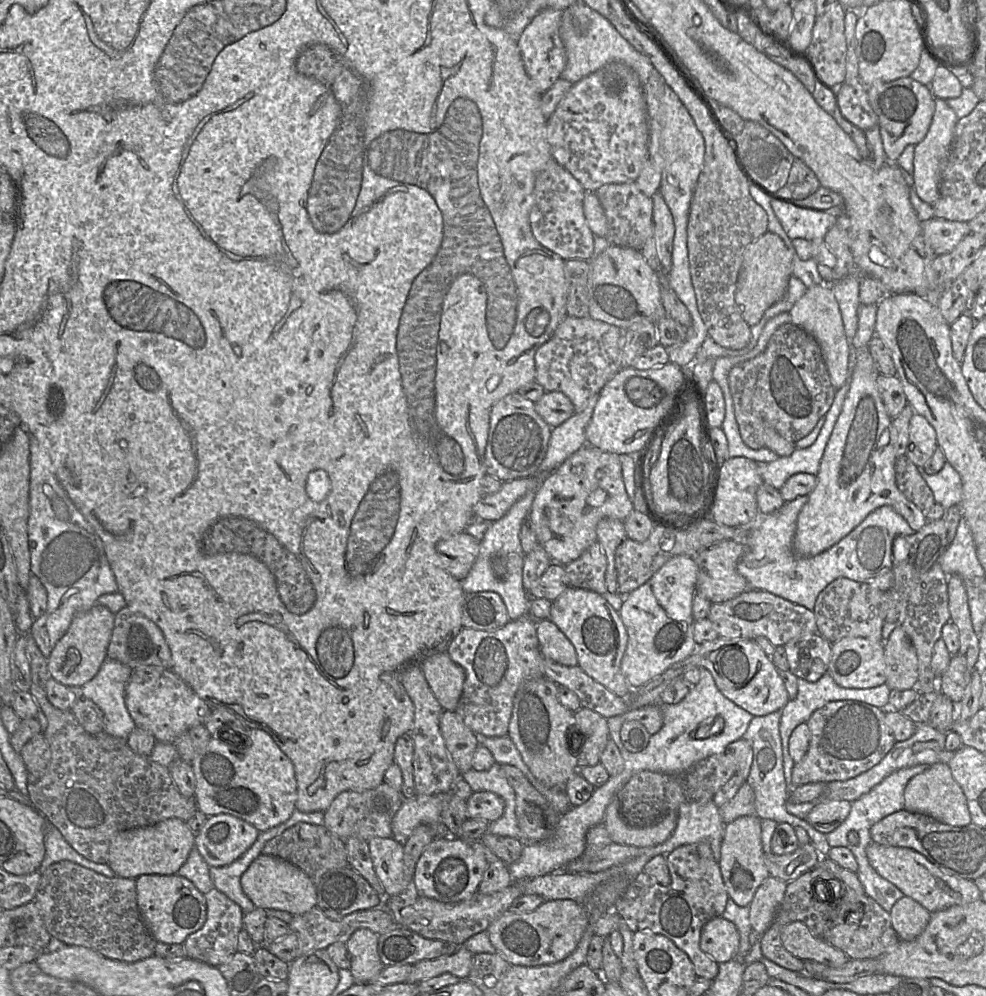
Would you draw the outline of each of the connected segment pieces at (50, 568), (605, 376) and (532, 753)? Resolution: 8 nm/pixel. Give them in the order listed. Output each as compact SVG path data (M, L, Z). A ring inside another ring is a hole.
M29 434L29 447L30 485L27 533L30 569L31 573L41 581L47 591L47 609L41 617L33 621L28 634L34 639L43 656L48 659L56 643L68 630L75 615L91 609L98 603L97 600L101 595L118 592L118 585L105 554L101 538L59 484L48 453L37 438L31 434Z
M566 316L553 336L535 353L535 380L545 392L560 391L572 402L575 412L582 411L588 400L599 395L604 385L621 369L621 343L624 331L620 328L595 320L590 316L576 318Z
M545 676L524 681L514 696L508 735L532 774L548 787L566 788L568 780L578 771L577 761L571 753L570 745L573 715L574 712L559 702L558 686Z

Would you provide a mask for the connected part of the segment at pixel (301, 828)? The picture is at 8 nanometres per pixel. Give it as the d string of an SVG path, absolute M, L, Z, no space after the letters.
M297 823L266 842L262 854L276 856L292 863L304 871L316 886L327 872L349 865L345 841L323 824Z

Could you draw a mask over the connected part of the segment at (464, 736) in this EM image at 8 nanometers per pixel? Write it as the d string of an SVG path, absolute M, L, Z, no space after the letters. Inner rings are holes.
M449 710L442 712L440 730L446 749L459 773L463 774L473 768L473 755L480 744L475 733L463 723L455 711Z

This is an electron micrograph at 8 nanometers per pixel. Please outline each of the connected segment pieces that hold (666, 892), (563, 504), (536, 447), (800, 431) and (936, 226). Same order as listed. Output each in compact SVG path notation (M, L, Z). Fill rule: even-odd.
M685 844L666 855L671 876L669 885L660 884L645 872L639 873L616 901L615 911L632 932L651 931L672 940L691 960L697 977L714 980L719 964L700 948L703 926L723 914L728 893L720 867L714 859L701 858L697 844Z
M587 444L539 482L529 512L529 525L552 563L566 565L597 541L596 527L601 519L610 517L623 521L632 510L633 503L625 490L619 455Z
M517 392L497 401L490 411L485 451L485 471L501 482L534 477L546 455L552 428L541 418L534 403Z
M793 323L779 326L762 353L733 367L728 382L740 435L743 442L752 449L765 447L764 431L767 427L774 428L779 435L790 442L796 443L806 437L819 419L827 414L837 391L831 383L819 344L810 334ZM742 395L751 396L751 410L742 408Z
M931 218L921 222L924 240L938 256L951 252L959 242L970 234L967 222Z

